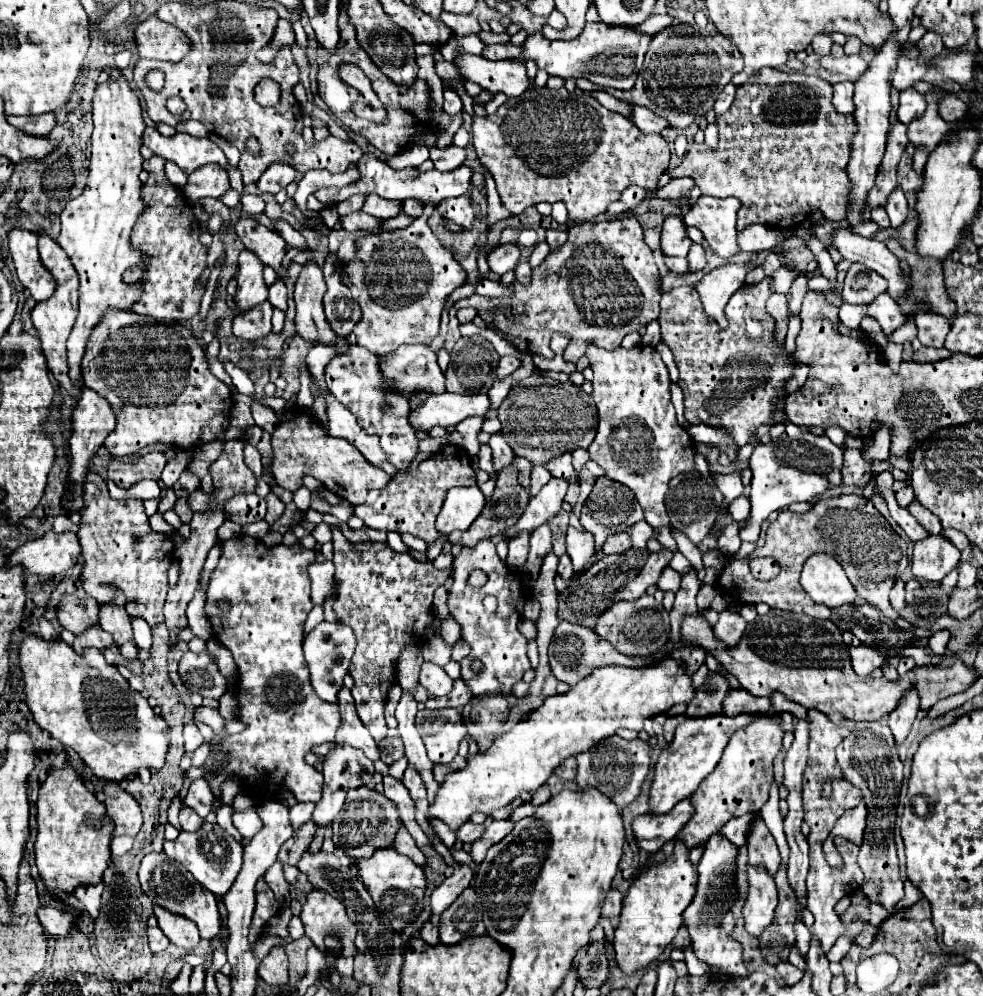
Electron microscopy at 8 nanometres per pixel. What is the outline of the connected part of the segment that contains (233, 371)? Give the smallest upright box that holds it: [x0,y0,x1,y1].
[224,360,254,394]

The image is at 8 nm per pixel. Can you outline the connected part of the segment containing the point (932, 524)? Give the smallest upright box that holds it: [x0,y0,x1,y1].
[908,502,942,534]

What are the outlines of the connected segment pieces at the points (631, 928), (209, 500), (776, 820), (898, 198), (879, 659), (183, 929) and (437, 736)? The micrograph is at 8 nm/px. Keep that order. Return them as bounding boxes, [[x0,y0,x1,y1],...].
[[614,840,696,974],[188,440,256,512],[760,784,789,865],[886,184,908,228],[850,644,884,676],[154,906,200,950],[416,708,468,764]]

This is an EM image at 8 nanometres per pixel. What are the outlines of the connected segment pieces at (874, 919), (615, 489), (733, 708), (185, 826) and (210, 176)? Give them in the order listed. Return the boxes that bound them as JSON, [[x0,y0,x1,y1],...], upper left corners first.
[[868,902,890,926],[580,476,642,550],[722,688,770,714],[180,806,202,832],[182,164,230,200]]

